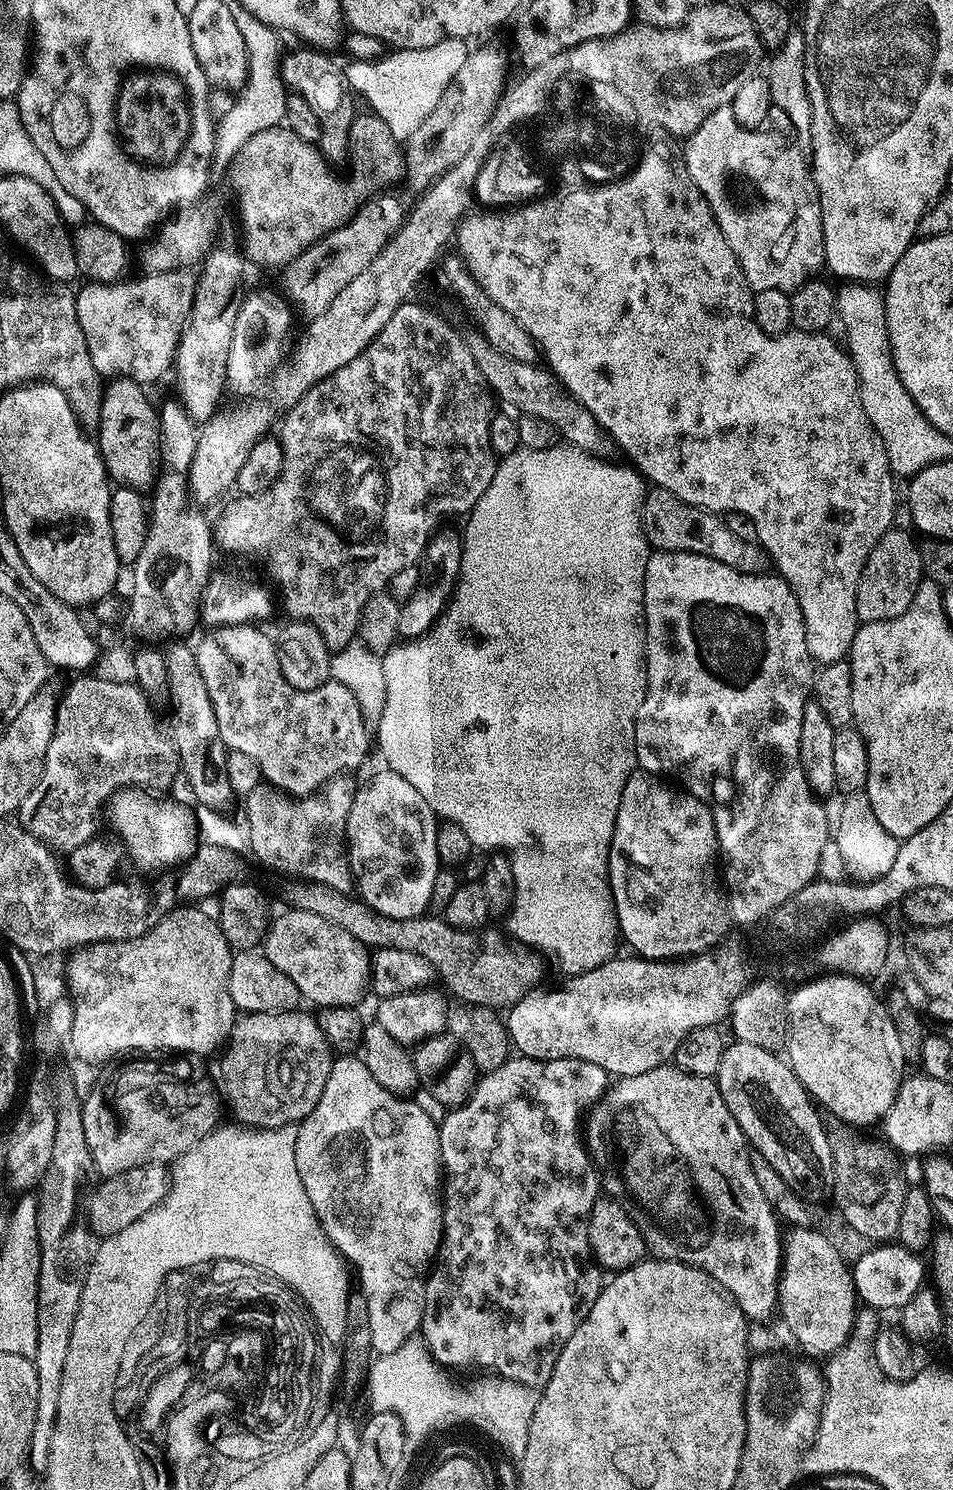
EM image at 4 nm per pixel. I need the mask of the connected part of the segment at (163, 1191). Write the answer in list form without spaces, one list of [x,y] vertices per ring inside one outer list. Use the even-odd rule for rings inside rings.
[[[148,1164],[145,1168],[135,1168],[99,1182],[101,1184],[97,1186],[96,1193],[87,1197],[86,1212],[88,1208],[88,1224],[93,1232],[91,1235],[103,1238],[118,1234],[118,1230],[126,1230],[126,1226],[138,1222],[142,1214],[158,1207],[168,1197],[170,1172],[165,1165]]]

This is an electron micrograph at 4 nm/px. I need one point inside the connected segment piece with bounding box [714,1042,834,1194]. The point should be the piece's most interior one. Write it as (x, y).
(778, 1117)

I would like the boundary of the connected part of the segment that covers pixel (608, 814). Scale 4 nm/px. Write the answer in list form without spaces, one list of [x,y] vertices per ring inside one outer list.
[[[571,446],[546,450],[521,447],[512,452],[497,467],[494,482],[490,482],[486,494],[478,498],[467,517],[468,529],[462,532],[464,553],[460,579],[456,581],[448,609],[432,628],[411,642],[397,643],[383,656],[370,651],[362,642],[353,642],[332,657],[331,679],[354,694],[365,720],[380,720],[378,752],[380,748],[388,763],[385,765],[402,774],[402,778],[426,798],[441,821],[449,820],[462,826],[473,849],[503,850],[512,861],[516,903],[506,917],[508,932],[513,937],[508,936],[527,949],[549,952],[568,978],[602,966],[617,955],[618,929],[612,887],[608,885],[608,855],[618,806],[622,802],[622,786],[626,786],[637,767],[634,722],[648,685],[644,669],[644,579],[650,555],[650,545],[644,536],[646,481],[635,467],[628,467],[619,468],[612,460],[601,460]]]

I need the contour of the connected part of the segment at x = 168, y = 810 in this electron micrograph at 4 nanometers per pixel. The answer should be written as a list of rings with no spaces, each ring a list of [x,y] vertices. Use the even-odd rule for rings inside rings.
[[[126,788],[117,791],[106,805],[106,820],[114,831],[120,832],[119,843],[122,845],[127,859],[133,860],[144,872],[160,872],[163,868],[172,868],[187,864],[190,857],[198,849],[196,818],[193,809],[179,804],[176,800],[155,800],[151,791],[142,788]]]

